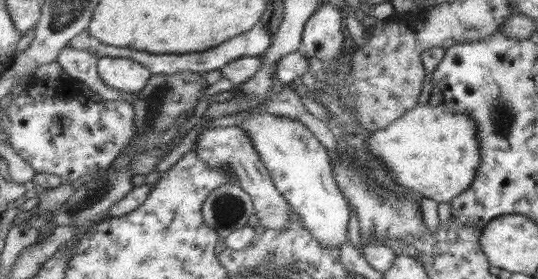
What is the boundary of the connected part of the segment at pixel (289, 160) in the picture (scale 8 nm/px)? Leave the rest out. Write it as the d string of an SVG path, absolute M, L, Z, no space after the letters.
M251 114L242 121L261 160L271 174L277 190L297 211L304 225L325 246L345 244L349 234L351 203L336 182L327 148L313 136L313 132L299 120L273 114Z

